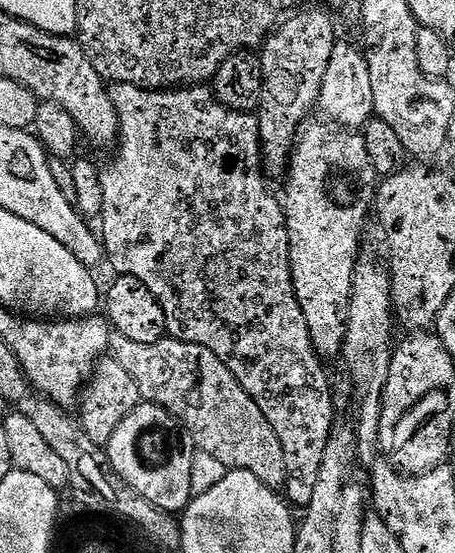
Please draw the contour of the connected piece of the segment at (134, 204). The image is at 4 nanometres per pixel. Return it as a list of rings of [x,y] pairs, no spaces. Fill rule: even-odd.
[[[125,82],[113,85],[110,93],[112,103],[118,112],[120,136],[118,151],[120,155],[107,167],[101,169],[102,180],[102,212],[98,219],[98,230],[102,235],[104,252],[107,261],[112,261],[117,275],[132,274],[162,304],[166,312],[168,325],[167,337],[177,338],[180,342],[196,342],[206,347],[214,356],[218,356],[230,368],[230,372],[246,388],[248,395],[262,408],[266,420],[270,420],[270,428],[278,432],[278,440],[282,440],[282,452],[286,456],[286,498],[289,503],[300,502],[301,507],[308,506],[314,497],[314,484],[318,481],[318,471],[322,468],[322,452],[326,452],[326,444],[334,429],[332,422],[332,386],[328,383],[328,374],[324,371],[325,363],[316,353],[310,340],[310,328],[306,328],[306,316],[302,316],[302,308],[296,299],[292,283],[292,269],[288,255],[288,229],[284,223],[284,208],[279,197],[272,195],[269,179],[266,177],[260,153],[260,119],[255,113],[240,113],[231,110],[213,94],[207,85],[197,84],[183,88],[166,90],[143,90],[140,86],[131,86]]]

